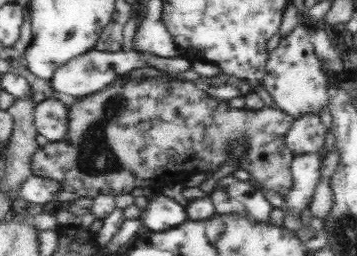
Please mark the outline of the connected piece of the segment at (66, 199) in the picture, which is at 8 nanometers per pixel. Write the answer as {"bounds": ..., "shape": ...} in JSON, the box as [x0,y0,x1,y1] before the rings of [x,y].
{"bounds":[30,79,295,209],"shape":[[[147,79],[131,81],[125,85],[108,85],[105,91],[73,102],[69,109],[69,131],[65,139],[49,142],[44,148],[38,148],[33,154],[30,166],[33,175],[53,179],[58,182],[59,191],[55,196],[59,206],[73,203],[80,197],[94,198],[107,194],[118,196],[130,194],[135,187],[150,188],[159,191],[194,174],[215,172],[219,165],[226,163],[229,157],[229,145],[245,144],[249,146],[245,156],[243,170],[251,171],[253,179],[259,181],[264,196],[275,209],[284,209],[283,197],[292,188],[290,169],[294,153],[287,148],[286,135],[295,120],[289,115],[281,115],[276,107],[266,107],[261,111],[230,111],[225,101],[212,99],[205,89],[190,81],[167,81],[167,79]]]}

